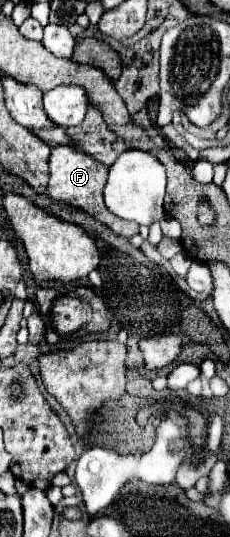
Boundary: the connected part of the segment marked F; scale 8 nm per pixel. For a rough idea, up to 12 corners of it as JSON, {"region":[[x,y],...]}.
{"region":[[72,146],[50,154],[48,196],[124,238],[138,224],[104,206],[108,168]]}

